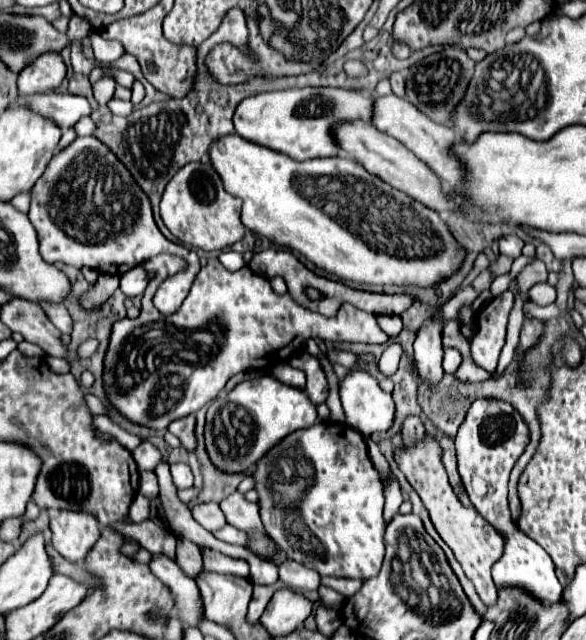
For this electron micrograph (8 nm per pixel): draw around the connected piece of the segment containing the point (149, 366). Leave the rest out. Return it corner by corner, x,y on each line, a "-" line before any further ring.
159,255
145,261
141,267
149,275
149,285
141,315
137,319
121,319
113,325
103,383
111,403
133,423
167,429
177,417
195,413
213,401
233,375
285,361
295,353
295,347
301,351
309,337
329,337
329,341
347,343
389,341
371,313
345,303
335,317
323,317
303,309
289,293
273,293
269,279
253,273
249,267
227,271
217,257
211,257
199,271
179,311
165,317
153,307
151,299
167,277
184,270
182,262
173,255

